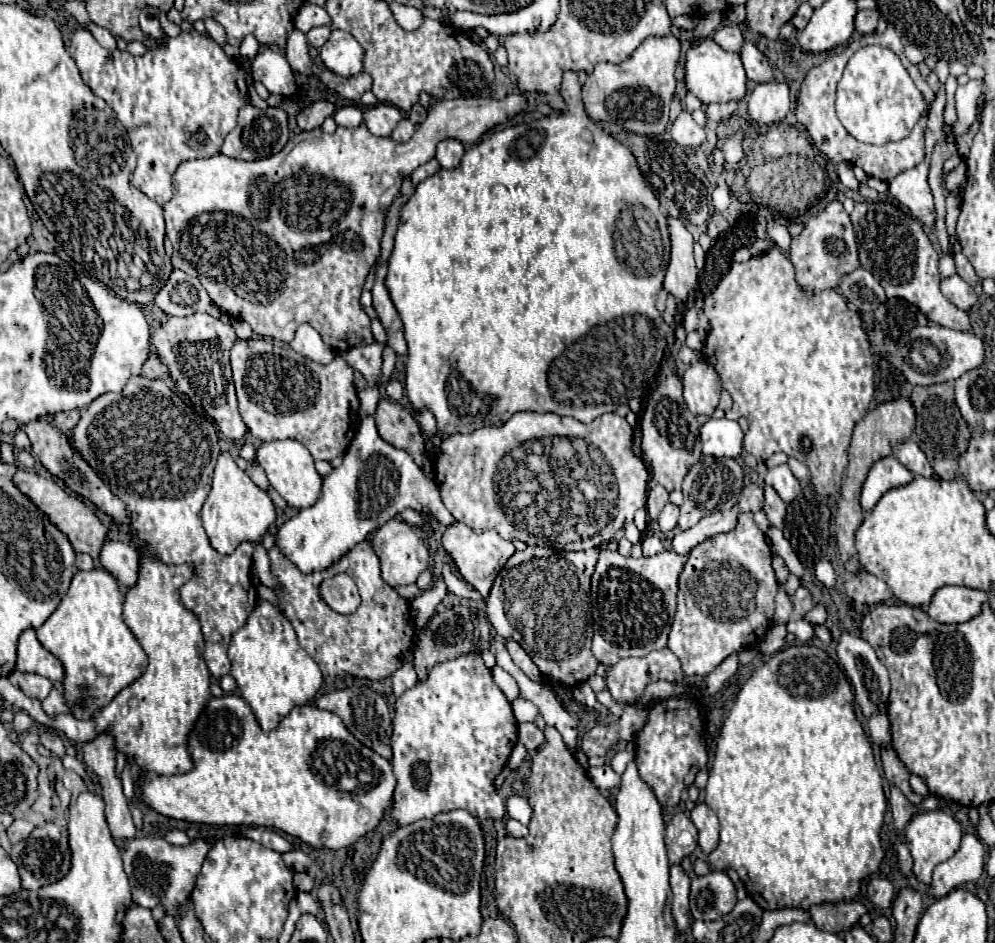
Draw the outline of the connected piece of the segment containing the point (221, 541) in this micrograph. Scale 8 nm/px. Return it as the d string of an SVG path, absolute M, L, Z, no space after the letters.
M222 453L214 469L212 491L208 493L202 507L202 523L210 537L212 547L218 553L230 555L244 541L258 543L268 533L274 521L276 521L276 507L268 497L268 493L258 485L254 485L254 481L236 465L236 461L228 453Z

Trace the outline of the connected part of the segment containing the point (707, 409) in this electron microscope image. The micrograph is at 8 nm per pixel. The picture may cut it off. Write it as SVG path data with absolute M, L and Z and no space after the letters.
M698 361L690 365L682 375L684 385L684 401L686 407L694 415L706 415L710 417L720 401L720 377L714 371L714 367L706 361Z

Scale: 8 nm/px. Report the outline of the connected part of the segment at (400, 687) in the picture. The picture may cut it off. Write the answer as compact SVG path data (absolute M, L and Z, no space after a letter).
M406 655L402 659L402 665L392 673L392 683L394 683L394 695L400 697L406 689L412 689L418 683L418 675L412 665L412 655Z

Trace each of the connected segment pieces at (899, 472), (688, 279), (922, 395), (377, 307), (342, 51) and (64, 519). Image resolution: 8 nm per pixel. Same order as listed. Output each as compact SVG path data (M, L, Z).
M890 455L876 461L862 487L862 499L860 499L862 509L870 511L886 491L898 485L908 485L912 479L914 475L896 457Z
M668 215L668 233L670 233L670 263L666 269L664 289L672 293L678 301L682 301L686 307L692 307L694 303L694 289L698 283L698 271L692 257L692 233L684 225L682 219Z
M936 383L928 387L914 387L910 401L916 409L916 435L920 437L920 447L922 451L928 453L928 459L936 457L958 459L968 449L970 429L968 423L962 419L958 405L954 401L954 385Z
M382 263L376 271L376 281L372 287L372 297L374 297L374 311L380 319L380 323L386 329L386 345L396 353L396 355L406 355L406 339L404 339L404 329L402 329L402 319L388 295L388 289L384 287L384 277L386 277L386 263Z
M334 29L330 39L320 49L318 55L320 55L320 61L324 63L324 67L336 75L352 77L352 75L362 73L364 49L346 31Z
M18 469L14 475L14 483L16 483L16 487L20 487L20 491L24 491L24 495L28 495L56 523L56 527L60 527L60 531L64 531L68 535L76 553L88 553L94 559L100 557L100 549L102 549L110 529L98 519L98 515L92 511L92 507L88 503L84 503L78 497L68 495L60 483L56 483L52 479L44 479L40 475L36 475L34 471Z

